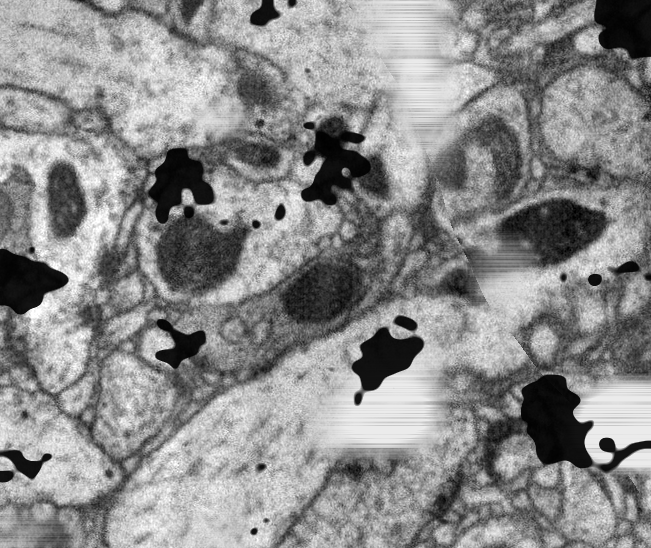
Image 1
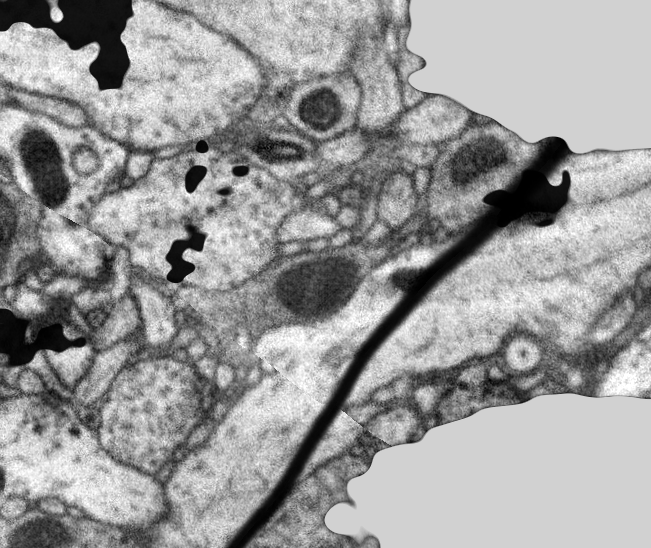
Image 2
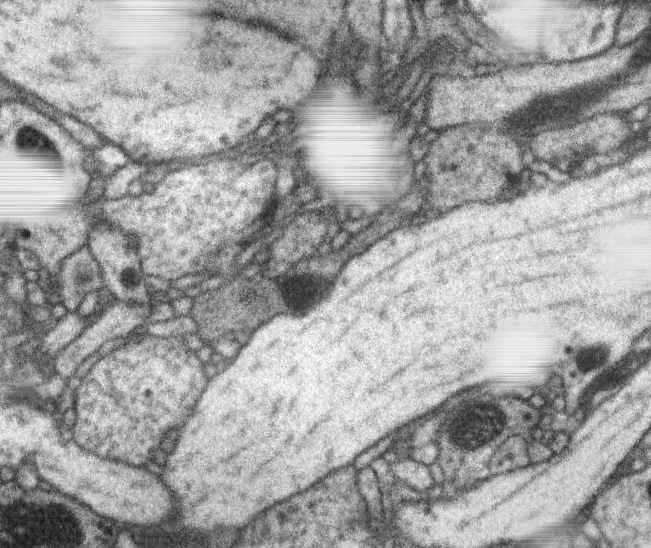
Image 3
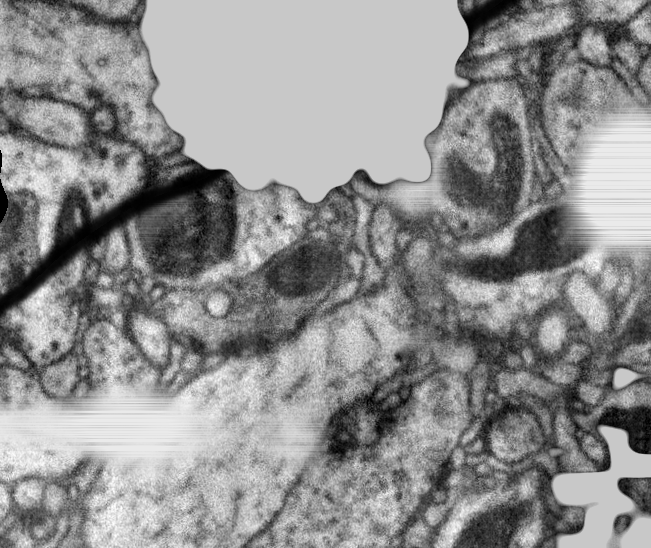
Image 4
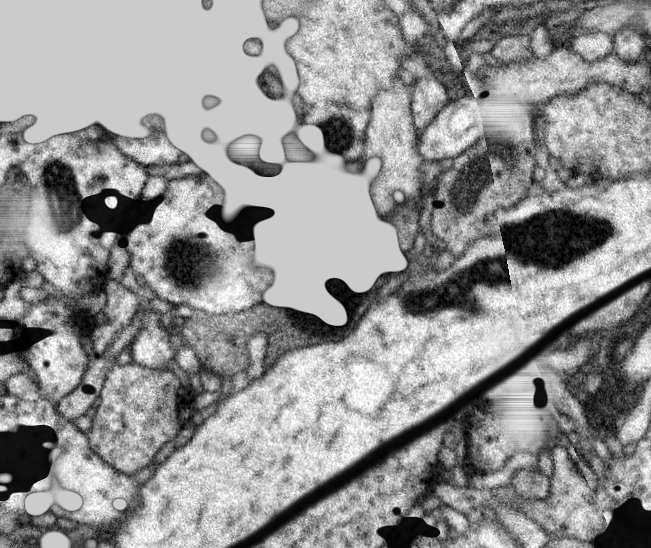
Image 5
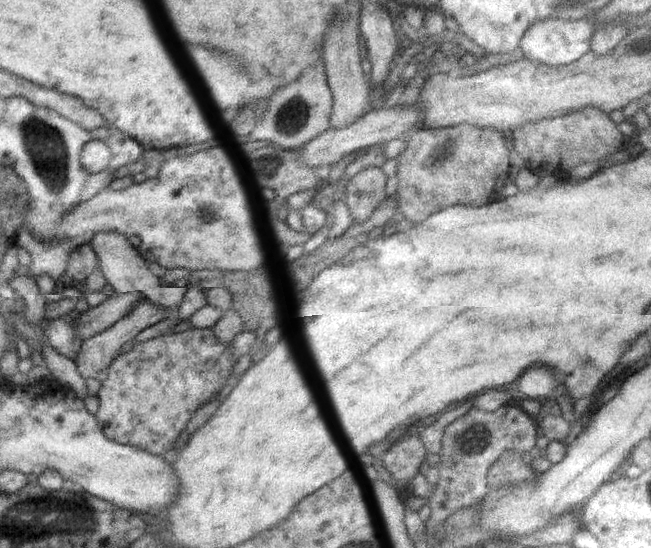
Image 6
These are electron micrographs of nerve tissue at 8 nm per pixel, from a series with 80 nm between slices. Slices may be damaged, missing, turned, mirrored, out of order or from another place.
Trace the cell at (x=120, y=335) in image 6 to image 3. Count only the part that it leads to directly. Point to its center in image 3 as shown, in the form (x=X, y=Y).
(x=119, y=320)

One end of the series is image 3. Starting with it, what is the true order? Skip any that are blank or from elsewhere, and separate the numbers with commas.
3, 6, 2, 5, 1, 4

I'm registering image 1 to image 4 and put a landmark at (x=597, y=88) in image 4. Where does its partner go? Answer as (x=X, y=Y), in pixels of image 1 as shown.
(x=598, y=89)

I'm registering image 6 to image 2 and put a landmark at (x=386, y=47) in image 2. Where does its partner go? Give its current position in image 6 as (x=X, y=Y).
(x=363, y=52)

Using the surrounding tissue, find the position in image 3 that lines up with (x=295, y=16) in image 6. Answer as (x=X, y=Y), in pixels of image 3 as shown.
(x=323, y=8)

